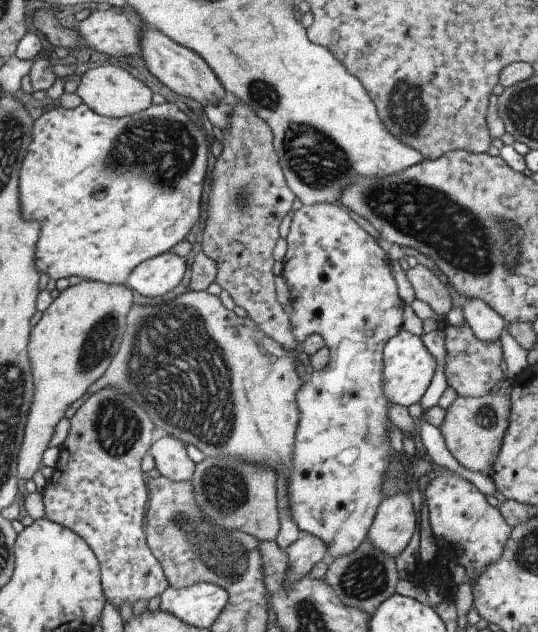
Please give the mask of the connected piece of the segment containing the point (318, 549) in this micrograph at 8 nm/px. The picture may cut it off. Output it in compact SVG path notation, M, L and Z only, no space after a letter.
M300 533L297 540L286 549L287 573L281 585L291 587L304 577L318 561L326 560L326 547L319 538L310 533Z

